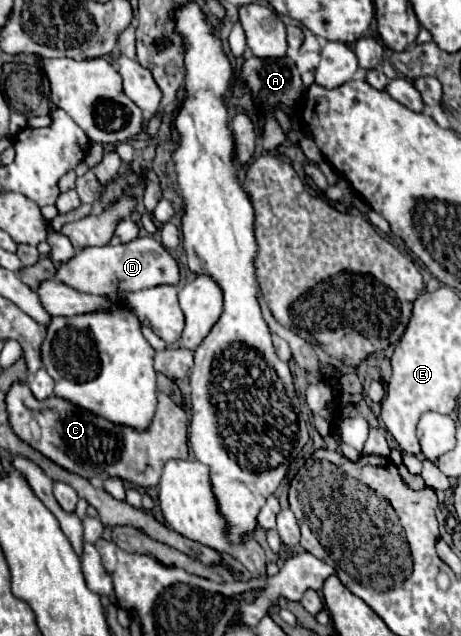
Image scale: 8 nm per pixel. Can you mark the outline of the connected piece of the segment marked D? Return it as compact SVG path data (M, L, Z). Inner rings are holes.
M151 236L135 238L119 246L93 246L77 252L69 262L61 264L53 276L55 282L67 284L83 294L117 294L117 292L137 292L161 284L179 282L179 266L171 254Z

